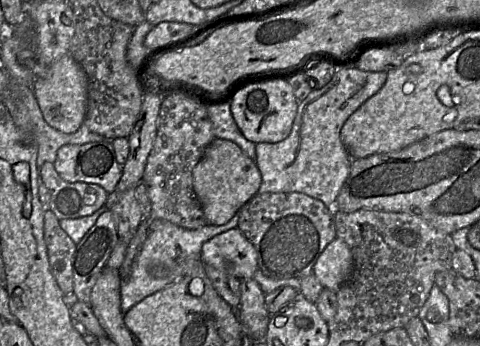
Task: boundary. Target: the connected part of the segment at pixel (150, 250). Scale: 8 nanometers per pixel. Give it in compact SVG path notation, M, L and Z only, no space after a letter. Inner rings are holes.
M240 210L226 224L220 226L206 225L202 228L190 230L166 220L151 220L148 216L148 234L142 251L135 262L135 267L132 267L128 275L127 271L122 272L119 269L122 311L125 313L147 296L164 289L181 277L184 277L185 261L199 259L203 244L216 235L237 228L239 217ZM157 267L163 267L165 275L155 276L154 269Z

